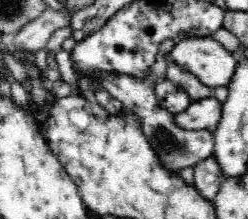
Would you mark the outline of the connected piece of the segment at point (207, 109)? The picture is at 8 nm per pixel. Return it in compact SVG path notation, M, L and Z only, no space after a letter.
M215 97L192 101L180 113L174 116L173 122L181 130L207 130L215 132L221 118L222 102Z

